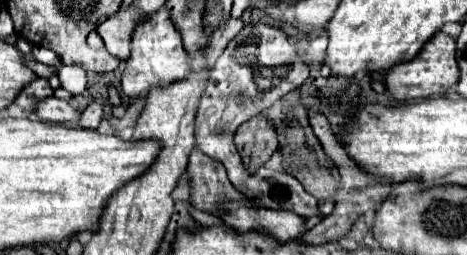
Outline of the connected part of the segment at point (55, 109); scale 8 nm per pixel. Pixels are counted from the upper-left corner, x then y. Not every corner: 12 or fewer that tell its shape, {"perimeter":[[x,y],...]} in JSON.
{"perimeter":[[50,97],[34,111],[52,123],[76,123],[80,111],[70,103]]}

